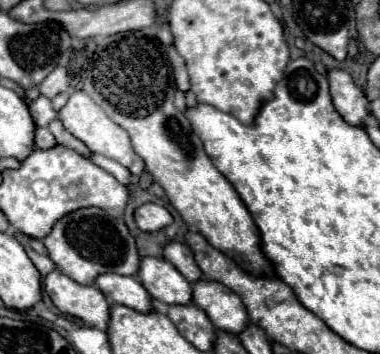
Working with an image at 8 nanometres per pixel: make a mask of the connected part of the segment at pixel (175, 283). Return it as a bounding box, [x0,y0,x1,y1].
[137,256,191,304]

